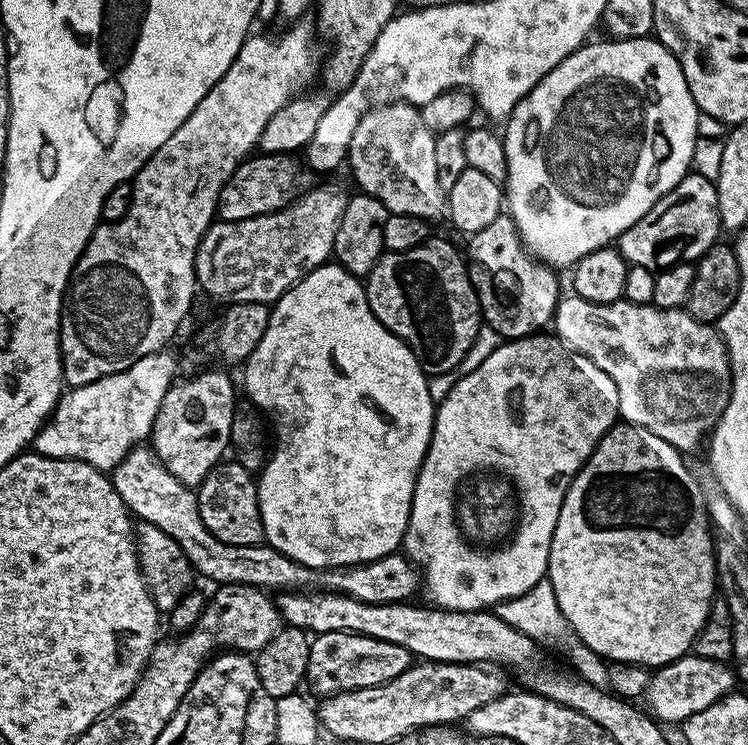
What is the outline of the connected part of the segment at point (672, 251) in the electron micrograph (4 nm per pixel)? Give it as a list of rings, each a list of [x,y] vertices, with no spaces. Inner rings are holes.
[[[689,174],[674,186],[674,190],[658,198],[658,202],[620,236],[618,247],[629,264],[646,266],[646,270],[657,273],[681,262],[699,260],[721,236],[715,183],[702,175]]]

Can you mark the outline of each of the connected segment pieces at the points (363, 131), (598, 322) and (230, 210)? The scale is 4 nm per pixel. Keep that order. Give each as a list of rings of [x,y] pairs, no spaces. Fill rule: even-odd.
[[[394,103],[384,107],[374,107],[358,123],[358,128],[350,141],[347,167],[352,167],[352,176],[361,193],[378,198],[388,208],[389,213],[398,216],[413,216],[426,222],[433,222],[446,212],[446,194],[438,182],[438,165],[434,162],[434,142],[437,133],[431,132],[422,122],[419,107],[414,104]]]
[[[564,294],[556,303],[551,327],[556,339],[571,352],[590,358],[598,370],[610,374],[610,382],[618,390],[618,416],[623,423],[658,434],[658,438],[670,442],[681,454],[694,451],[703,440],[705,443],[730,402],[732,367],[724,340],[713,325],[698,322],[686,310],[655,308],[652,303],[635,304],[625,299],[599,304],[586,302],[586,298],[575,294]]]
[[[256,154],[237,166],[234,174],[225,182],[220,191],[219,219],[245,220],[287,208],[301,191],[300,183],[304,180],[305,172],[303,167],[300,169],[292,160],[295,159],[291,155]]]

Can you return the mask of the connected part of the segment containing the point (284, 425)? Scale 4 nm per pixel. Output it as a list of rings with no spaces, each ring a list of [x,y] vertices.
[[[335,262],[323,264],[322,267],[308,272],[290,291],[282,294],[279,300],[271,305],[266,334],[262,334],[262,342],[254,346],[254,350],[244,361],[242,371],[243,395],[245,392],[252,399],[253,409],[272,419],[272,428],[276,431],[276,445],[273,448],[271,445],[256,480],[265,541],[291,560],[311,568],[346,568],[349,564],[369,564],[397,551],[404,542],[414,498],[414,486],[432,441],[432,421],[436,418],[436,408],[430,398],[429,377],[420,369],[416,355],[408,346],[393,332],[386,330],[382,322],[378,322],[368,305],[368,293],[361,277],[351,276],[343,266]]]

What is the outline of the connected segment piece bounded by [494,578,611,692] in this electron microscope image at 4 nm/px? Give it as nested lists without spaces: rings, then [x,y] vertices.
[[[539,580],[534,587],[520,595],[516,599],[500,601],[494,609],[496,616],[502,618],[508,625],[514,626],[519,632],[526,634],[537,642],[545,642],[544,640],[558,640],[566,634],[569,636],[566,640],[566,654],[573,663],[571,669],[580,678],[589,682],[595,689],[603,692],[611,689],[610,674],[607,661],[603,657],[597,655],[596,652],[590,650],[589,647],[581,643],[574,634],[570,634],[568,620],[561,612],[558,606],[557,595],[554,594],[553,584],[547,580]]]

